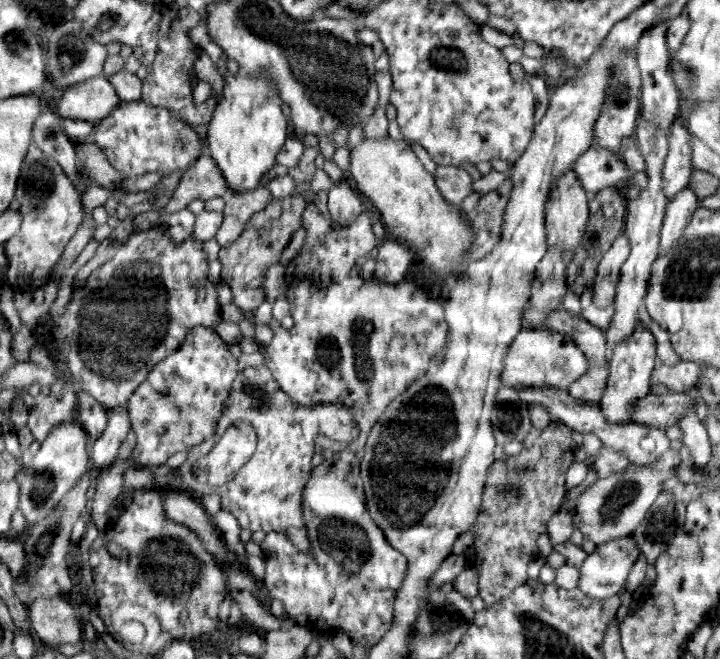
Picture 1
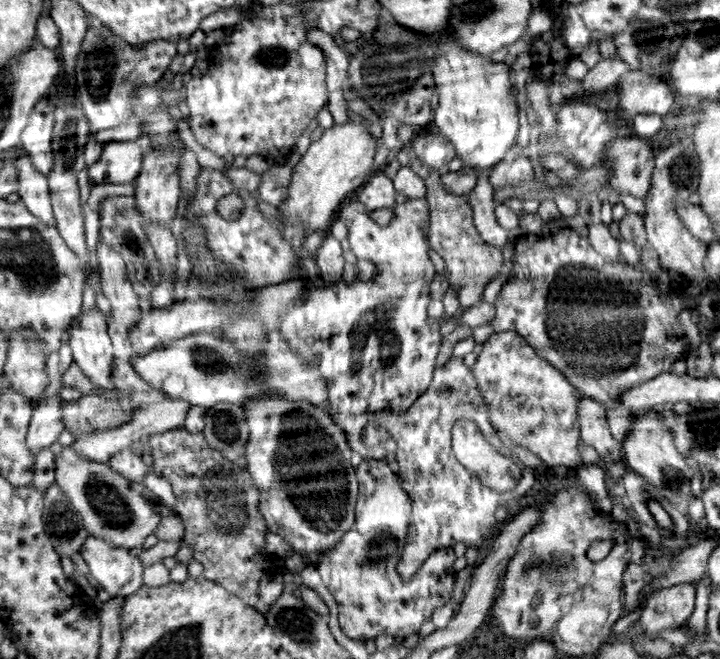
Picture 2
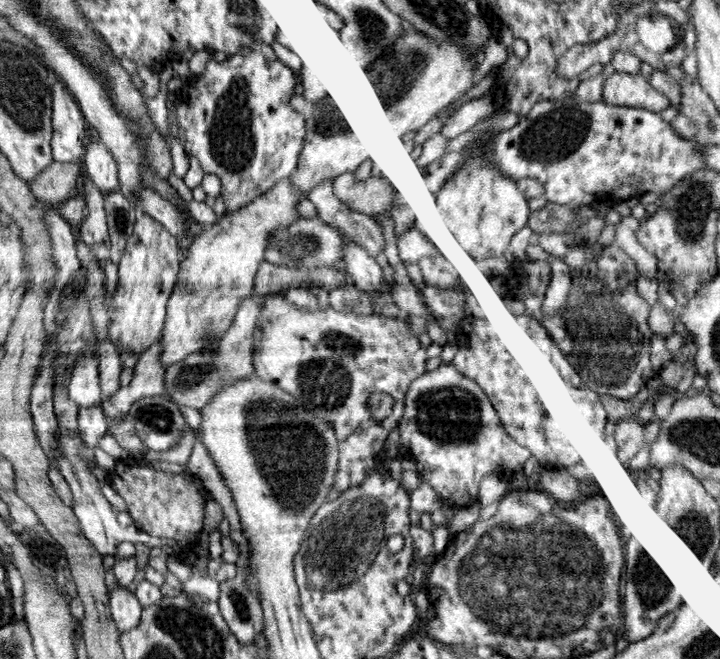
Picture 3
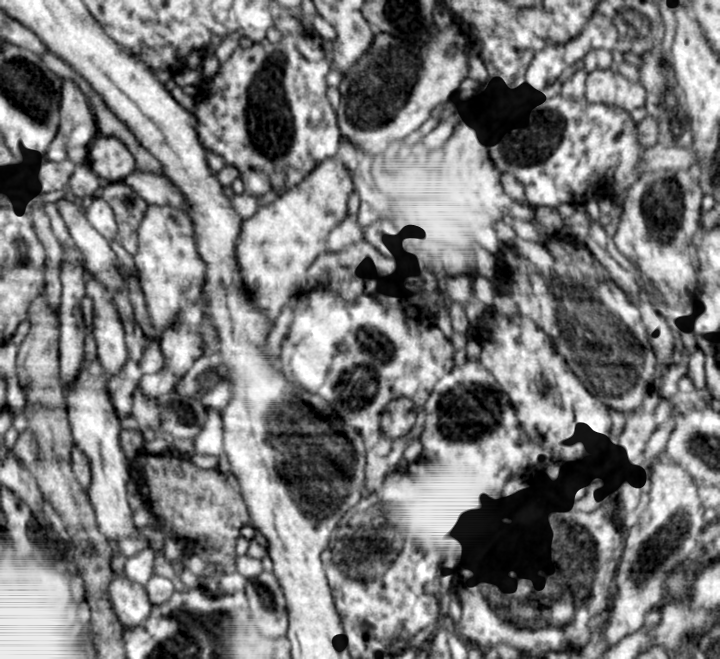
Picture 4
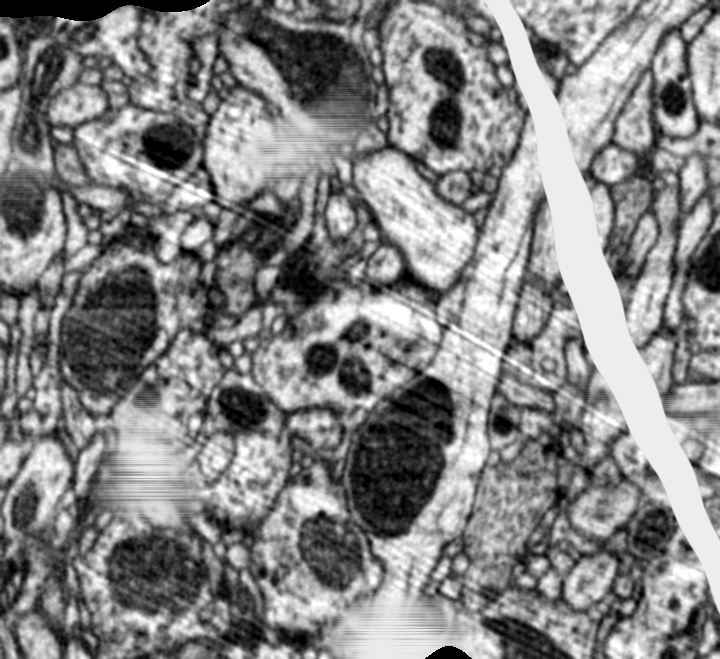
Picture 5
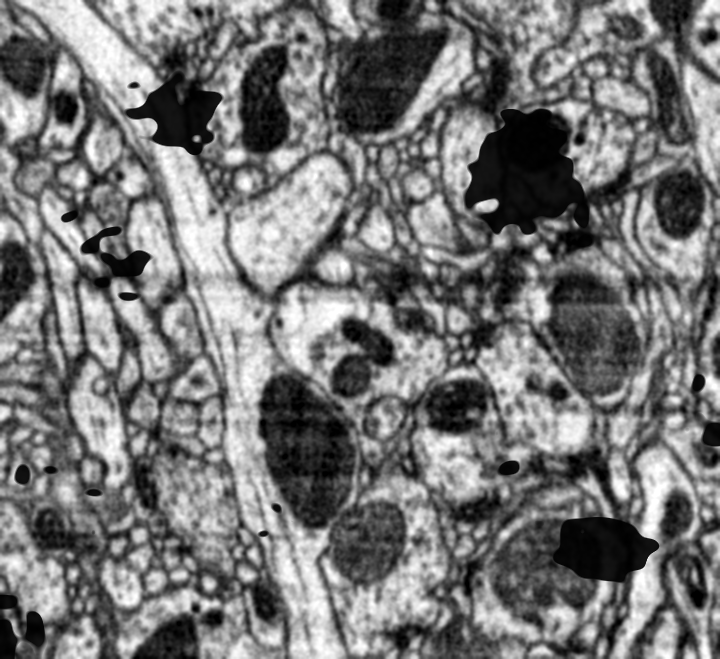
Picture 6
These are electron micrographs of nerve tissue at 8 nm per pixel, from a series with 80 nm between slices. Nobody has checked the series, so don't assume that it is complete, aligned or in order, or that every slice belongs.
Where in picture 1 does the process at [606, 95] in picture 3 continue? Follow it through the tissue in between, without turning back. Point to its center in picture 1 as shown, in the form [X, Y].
[88, 101]

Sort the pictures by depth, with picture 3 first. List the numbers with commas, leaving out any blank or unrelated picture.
3, 4, 6, 5, 1, 2

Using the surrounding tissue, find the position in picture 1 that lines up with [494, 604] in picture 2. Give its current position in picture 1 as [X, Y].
[222, 593]

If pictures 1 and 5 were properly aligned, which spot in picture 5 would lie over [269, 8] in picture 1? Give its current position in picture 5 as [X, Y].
[260, 12]

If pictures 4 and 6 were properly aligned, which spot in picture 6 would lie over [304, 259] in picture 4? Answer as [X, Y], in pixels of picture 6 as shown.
[289, 253]

